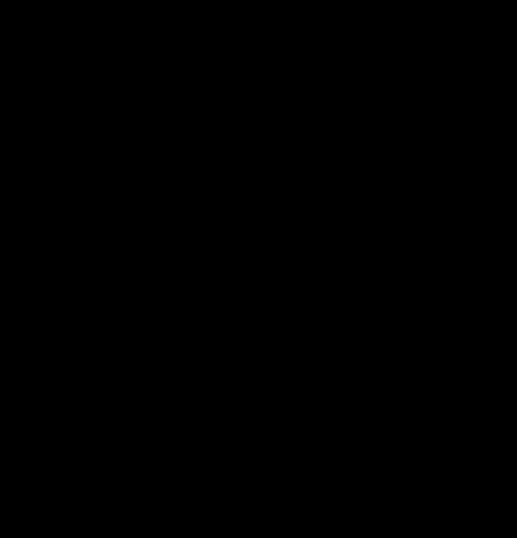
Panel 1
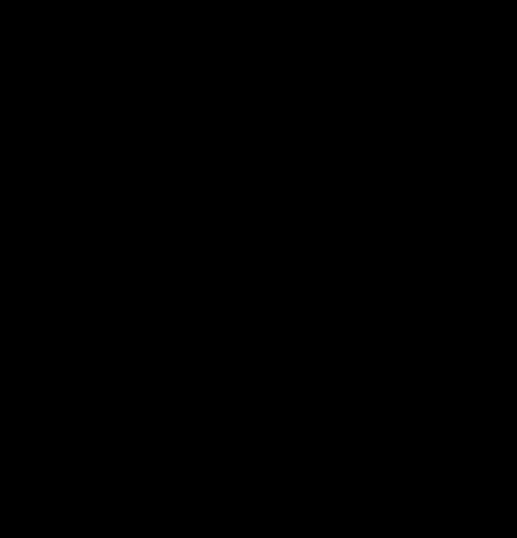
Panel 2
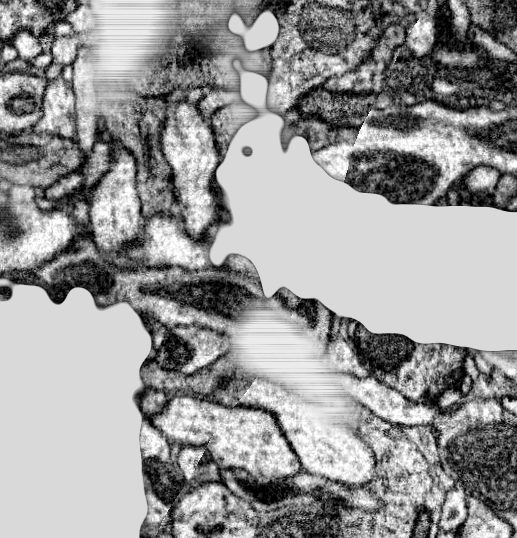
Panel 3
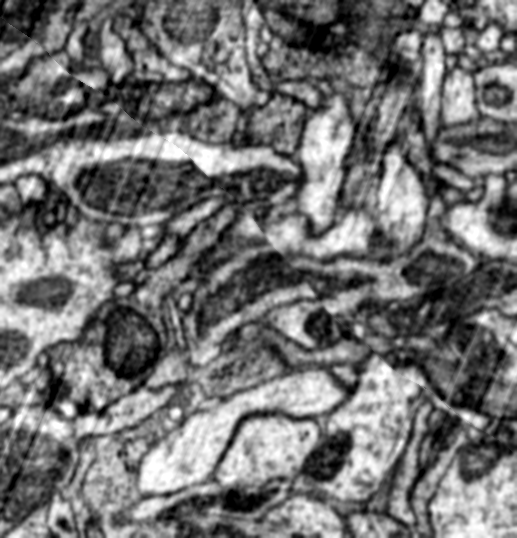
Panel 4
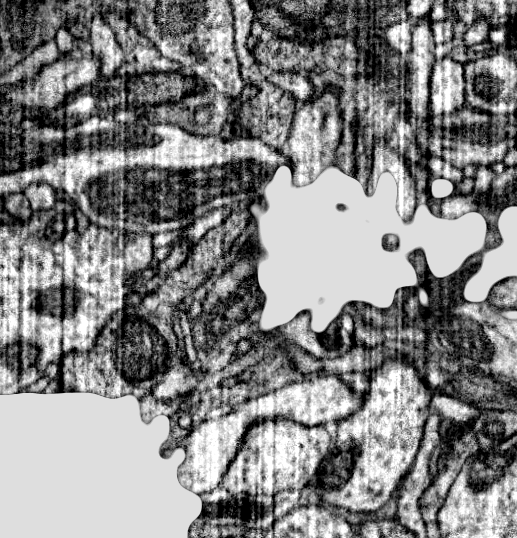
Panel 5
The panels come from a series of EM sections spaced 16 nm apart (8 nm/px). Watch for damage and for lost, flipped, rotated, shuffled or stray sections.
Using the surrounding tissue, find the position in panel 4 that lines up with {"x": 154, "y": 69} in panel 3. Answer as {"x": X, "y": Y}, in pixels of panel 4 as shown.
{"x": 363, "y": 59}

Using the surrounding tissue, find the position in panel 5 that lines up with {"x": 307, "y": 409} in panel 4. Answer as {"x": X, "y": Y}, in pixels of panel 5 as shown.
{"x": 317, "y": 417}

